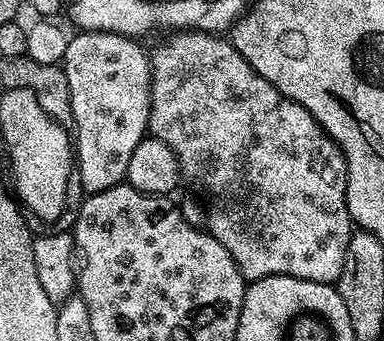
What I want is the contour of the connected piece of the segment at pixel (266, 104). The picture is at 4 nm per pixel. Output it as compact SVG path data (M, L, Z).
M177 33L172 36L166 47L161 47L151 55L151 90L149 93L149 129L148 134L154 139L163 141L177 155L181 162L181 174L189 179L205 195L210 195L215 202L221 203L221 211L213 211L209 215L207 230L231 253L235 265L247 281L262 279L268 275L290 275L300 279L310 279L316 283L336 284L343 273L343 261L347 253L347 245L353 236L355 224L349 218L347 209L347 177L349 170L345 164L345 156L340 147L328 133L321 128L295 101L280 95L263 77L251 69L251 65L233 48L228 38L216 34Z

